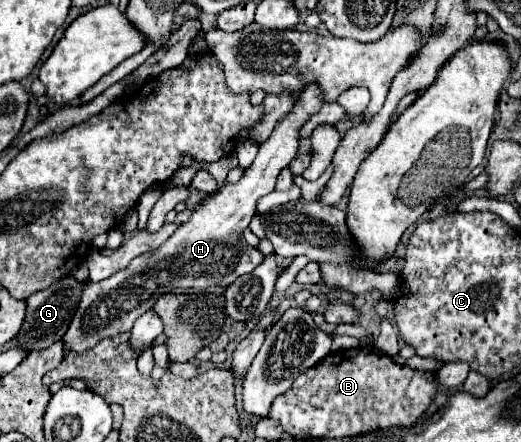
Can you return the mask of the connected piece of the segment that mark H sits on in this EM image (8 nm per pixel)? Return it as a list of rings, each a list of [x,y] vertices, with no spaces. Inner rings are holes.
[[[310,84],[308,90],[302,90],[298,96],[296,96],[296,104],[292,106],[292,110],[276,124],[274,132],[270,134],[270,138],[266,142],[260,144],[260,152],[258,156],[254,158],[252,166],[244,170],[242,178],[232,184],[232,182],[226,182],[214,196],[210,196],[208,200],[204,200],[200,206],[194,208],[192,216],[188,222],[184,222],[160,248],[152,250],[152,252],[146,252],[142,254],[140,258],[134,258],[134,262],[116,272],[112,278],[108,280],[102,280],[102,282],[84,282],[84,290],[82,290],[82,298],[80,298],[80,304],[78,304],[78,310],[70,322],[70,328],[66,332],[66,336],[62,338],[64,342],[64,348],[66,350],[88,350],[88,346],[96,346],[96,342],[100,338],[106,338],[106,336],[112,336],[114,332],[128,332],[134,324],[134,320],[144,312],[144,310],[150,310],[154,306],[154,302],[158,300],[158,296],[162,294],[168,294],[172,292],[174,288],[208,288],[208,286],[228,286],[232,280],[236,280],[238,276],[242,274],[248,274],[252,272],[262,260],[264,260],[264,254],[258,250],[258,248],[252,248],[246,244],[246,240],[242,238],[242,232],[246,228],[246,222],[252,220],[252,216],[256,214],[256,202],[272,192],[276,188],[276,180],[278,180],[278,174],[284,166],[288,166],[294,156],[298,154],[298,148],[300,148],[300,128],[308,122],[308,118],[312,114],[316,114],[322,106],[324,106],[324,92],[320,90],[320,86],[316,84]]]

